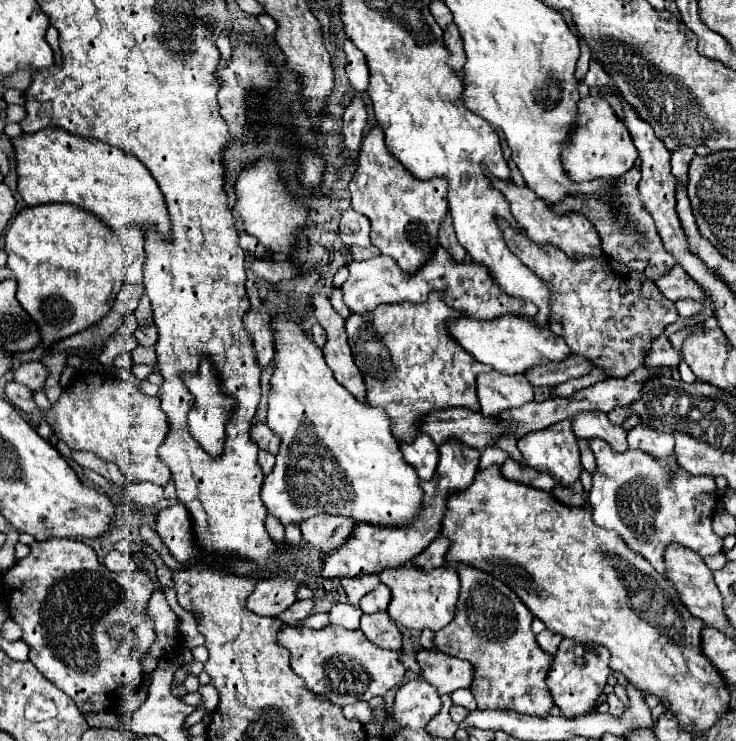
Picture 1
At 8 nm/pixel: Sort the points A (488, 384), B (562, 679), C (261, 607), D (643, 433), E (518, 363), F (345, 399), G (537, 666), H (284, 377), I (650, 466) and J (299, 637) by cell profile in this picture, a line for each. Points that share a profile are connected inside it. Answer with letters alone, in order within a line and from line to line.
A
B
C
D
E
F H
G
I
J

